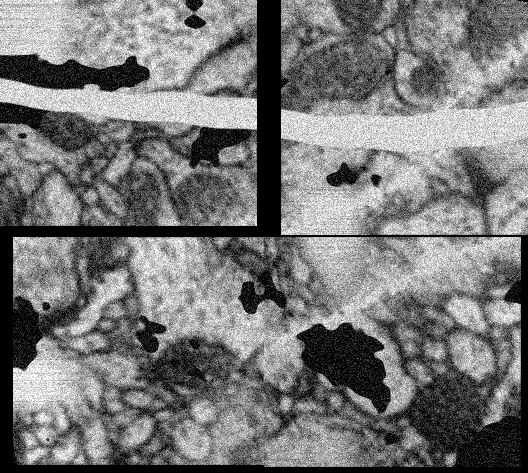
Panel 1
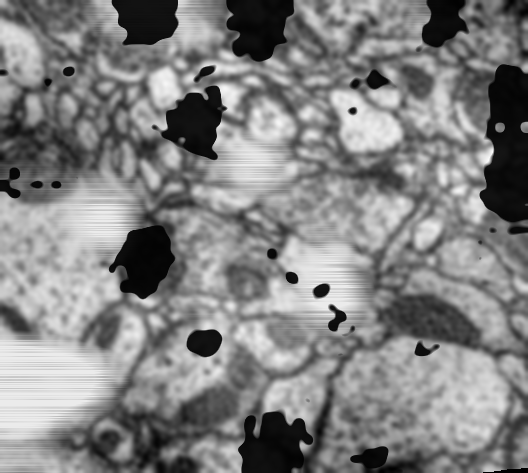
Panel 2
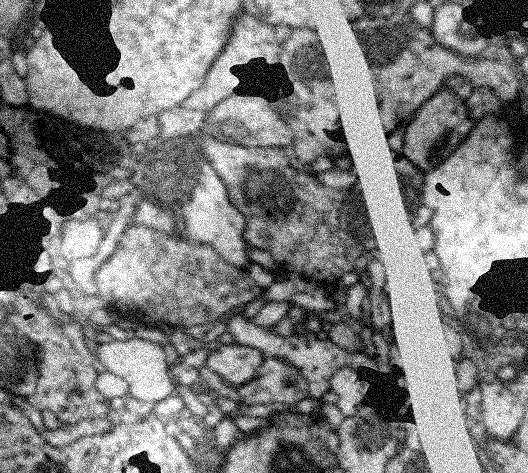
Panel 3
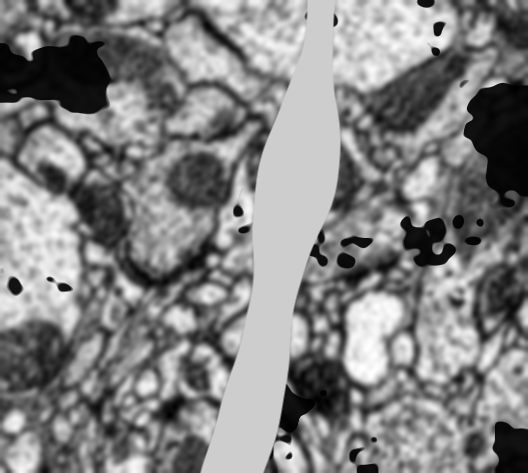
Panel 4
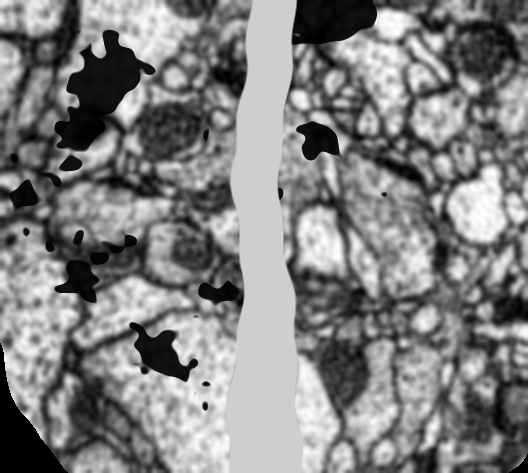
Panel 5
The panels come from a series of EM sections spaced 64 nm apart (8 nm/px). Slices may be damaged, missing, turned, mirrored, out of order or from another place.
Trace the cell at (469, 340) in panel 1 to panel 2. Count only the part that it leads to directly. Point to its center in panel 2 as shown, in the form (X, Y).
(268, 123)

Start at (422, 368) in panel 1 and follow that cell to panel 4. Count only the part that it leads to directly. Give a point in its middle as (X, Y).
(331, 349)

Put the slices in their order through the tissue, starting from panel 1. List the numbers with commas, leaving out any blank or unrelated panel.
1, 4, 3, 2, 5

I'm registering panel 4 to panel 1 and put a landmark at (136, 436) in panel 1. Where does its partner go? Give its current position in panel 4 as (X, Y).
(67, 439)

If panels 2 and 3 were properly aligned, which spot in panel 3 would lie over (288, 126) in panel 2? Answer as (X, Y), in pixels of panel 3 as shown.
(216, 366)

